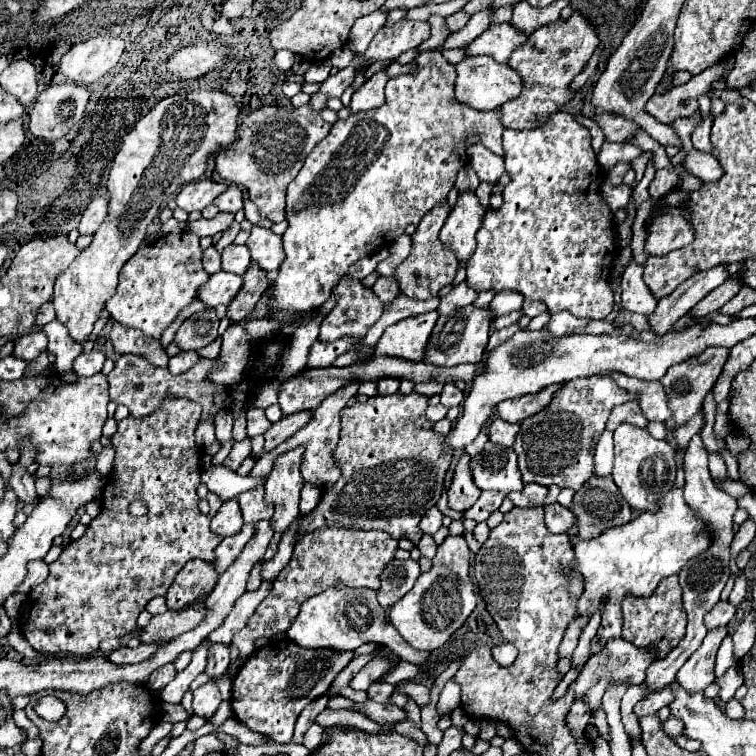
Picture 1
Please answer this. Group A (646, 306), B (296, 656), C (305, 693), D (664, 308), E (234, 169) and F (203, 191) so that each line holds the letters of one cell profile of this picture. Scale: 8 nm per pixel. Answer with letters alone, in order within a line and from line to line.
A
B C
D
E
F

